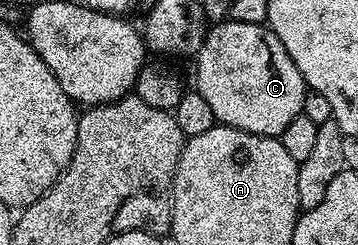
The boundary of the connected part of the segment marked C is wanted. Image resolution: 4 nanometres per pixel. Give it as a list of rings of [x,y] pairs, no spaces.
[[[225,19],[209,27],[208,37],[202,42],[199,52],[194,57],[196,63],[195,91],[206,98],[210,110],[214,110],[217,125],[226,128],[246,130],[259,136],[279,137],[294,118],[304,111],[304,93],[306,85],[298,66],[294,66],[294,58],[286,54],[286,46],[278,42],[271,28],[250,22],[234,22]]]

